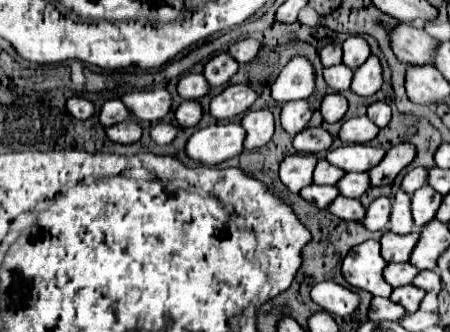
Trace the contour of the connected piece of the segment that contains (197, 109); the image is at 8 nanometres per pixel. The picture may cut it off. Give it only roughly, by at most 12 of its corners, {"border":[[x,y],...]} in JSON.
{"border":[[185,100],[175,118],[179,126],[197,126],[203,116],[199,102]]}

